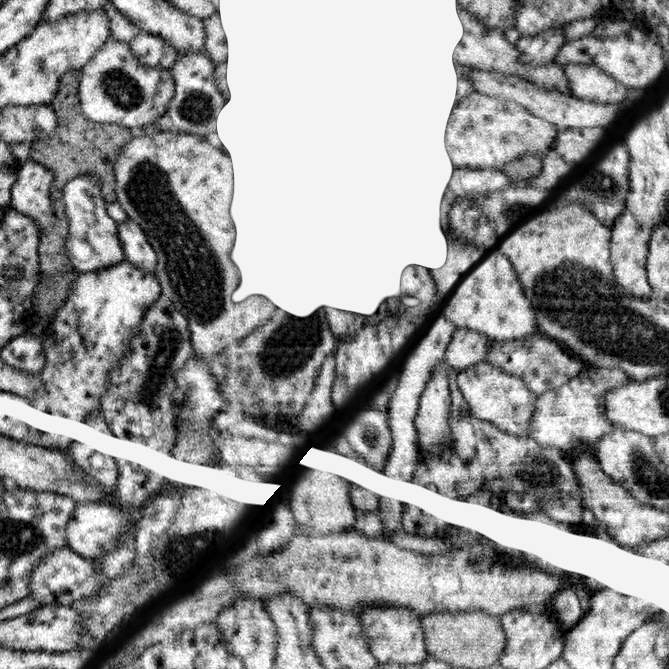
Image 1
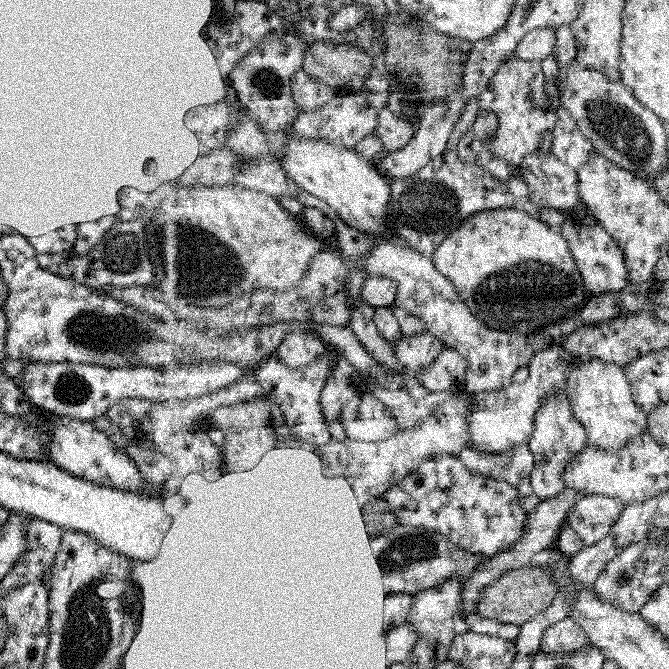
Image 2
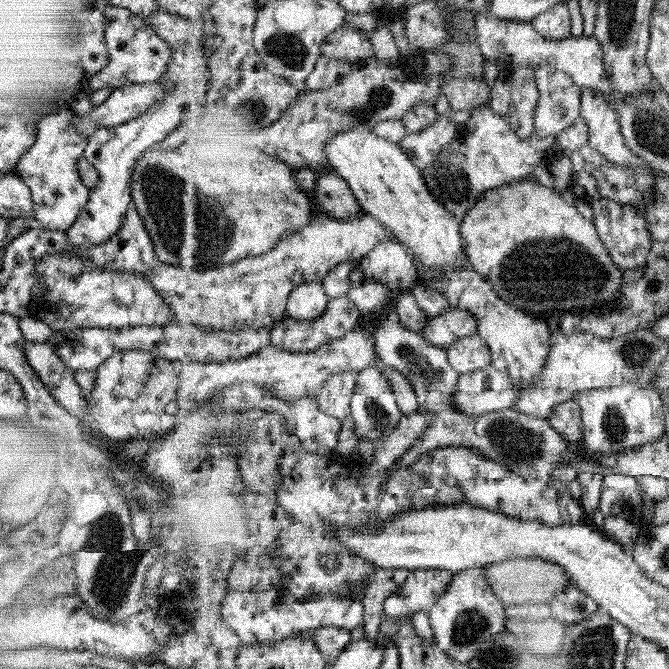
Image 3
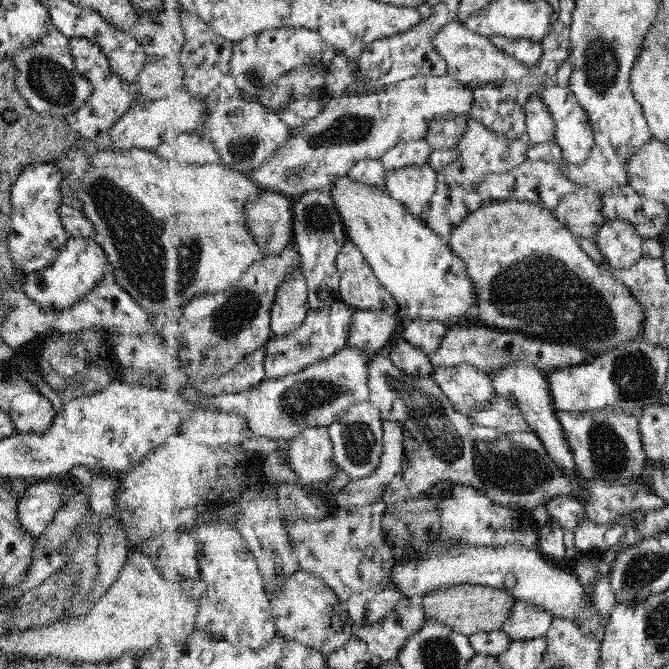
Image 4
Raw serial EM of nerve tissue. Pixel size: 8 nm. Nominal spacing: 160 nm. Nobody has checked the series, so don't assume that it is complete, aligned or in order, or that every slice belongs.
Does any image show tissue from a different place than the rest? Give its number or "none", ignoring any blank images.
none

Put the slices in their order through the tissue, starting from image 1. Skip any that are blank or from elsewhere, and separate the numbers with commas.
1, 4, 3, 2

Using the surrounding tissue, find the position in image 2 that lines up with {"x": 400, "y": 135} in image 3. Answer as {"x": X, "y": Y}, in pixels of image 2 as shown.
{"x": 379, "y": 161}

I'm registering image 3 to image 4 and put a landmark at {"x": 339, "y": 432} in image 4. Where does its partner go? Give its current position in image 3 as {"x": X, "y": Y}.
{"x": 351, "y": 404}

